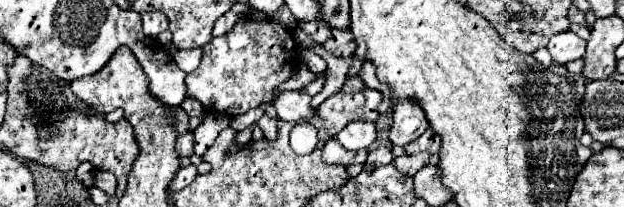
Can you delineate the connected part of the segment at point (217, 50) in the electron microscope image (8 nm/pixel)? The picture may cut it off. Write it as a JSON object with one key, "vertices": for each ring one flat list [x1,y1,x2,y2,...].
{"vertices":[[243,19,231,29,231,33,213,37,201,49,203,57,199,67,185,79,187,95,201,101,207,111,225,113,229,117,237,117,259,103,269,101,275,87,289,79,299,63,299,47,293,35,275,19,257,21,257,25]]}

